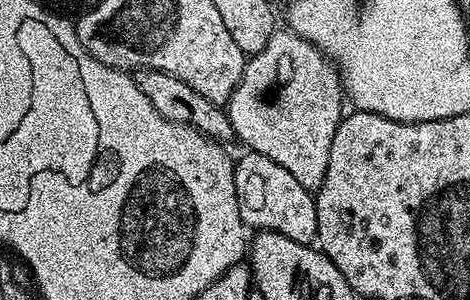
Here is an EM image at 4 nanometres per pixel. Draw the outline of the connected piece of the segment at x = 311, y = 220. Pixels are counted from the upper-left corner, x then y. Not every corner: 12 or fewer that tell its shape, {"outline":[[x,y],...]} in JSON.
{"outline":[[256,151],[235,159],[243,226],[314,244],[312,192]]}

